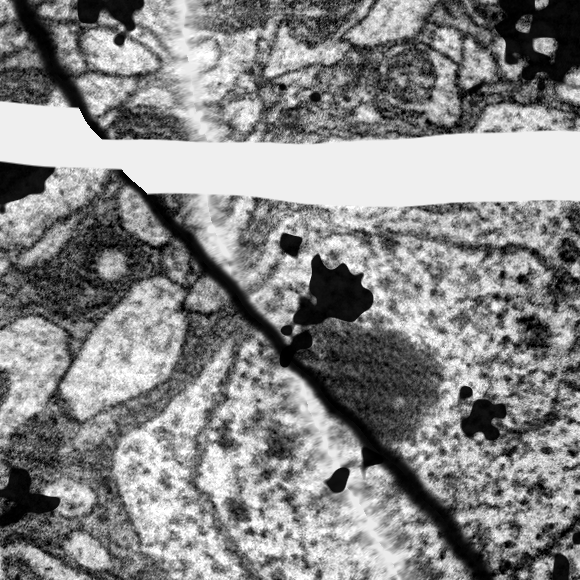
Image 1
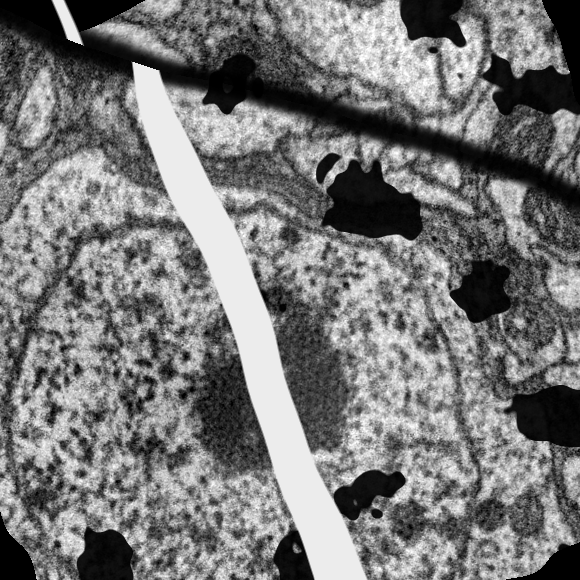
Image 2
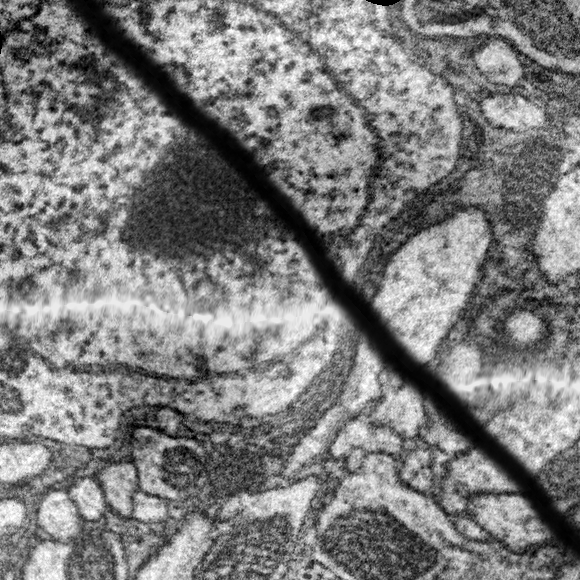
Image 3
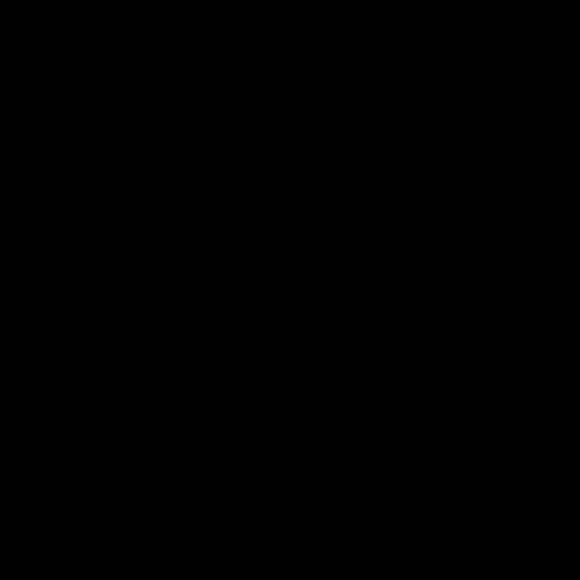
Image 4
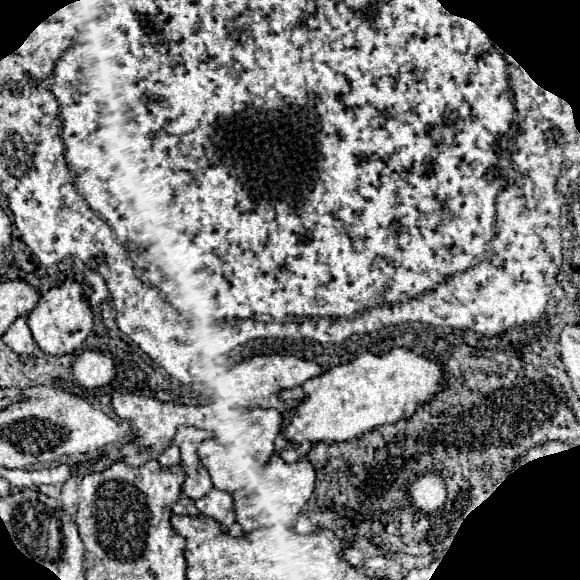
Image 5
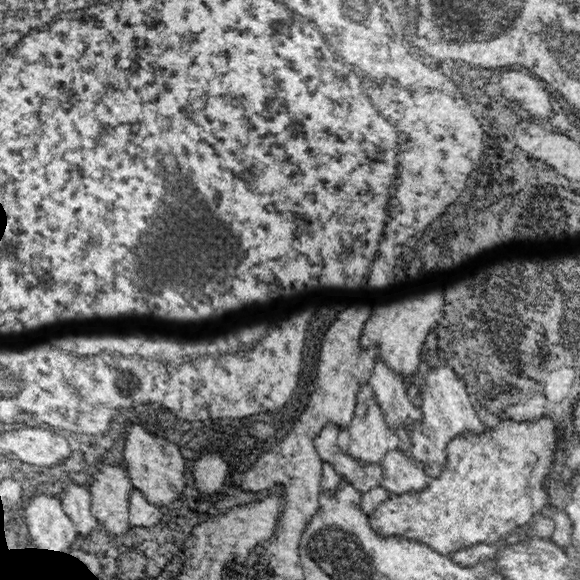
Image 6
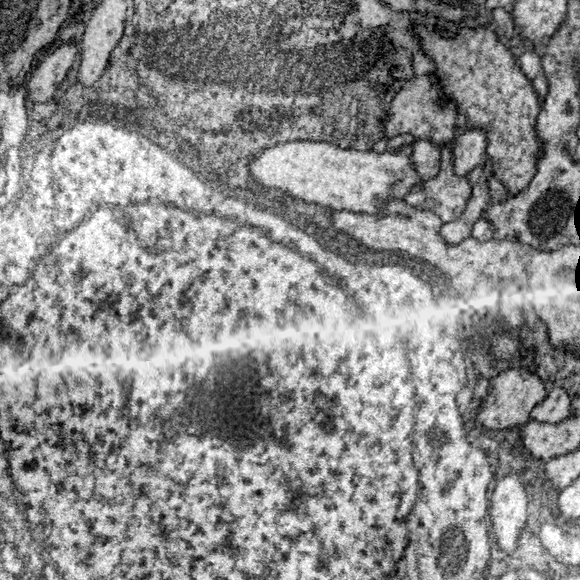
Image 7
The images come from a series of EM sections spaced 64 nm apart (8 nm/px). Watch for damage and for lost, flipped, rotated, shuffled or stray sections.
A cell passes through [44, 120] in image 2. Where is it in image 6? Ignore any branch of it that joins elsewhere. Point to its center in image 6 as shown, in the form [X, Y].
[574, 163]

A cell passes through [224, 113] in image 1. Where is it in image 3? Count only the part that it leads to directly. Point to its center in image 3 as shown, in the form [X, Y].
[360, 432]

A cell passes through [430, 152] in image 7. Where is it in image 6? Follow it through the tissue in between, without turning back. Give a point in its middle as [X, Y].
[397, 408]

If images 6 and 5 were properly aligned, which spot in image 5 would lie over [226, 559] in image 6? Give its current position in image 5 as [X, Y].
[40, 432]

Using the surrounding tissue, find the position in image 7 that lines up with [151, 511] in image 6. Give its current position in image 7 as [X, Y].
[548, 401]

